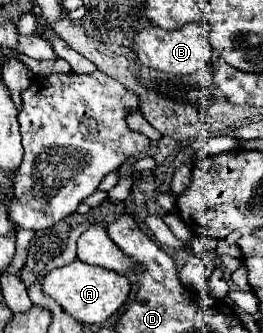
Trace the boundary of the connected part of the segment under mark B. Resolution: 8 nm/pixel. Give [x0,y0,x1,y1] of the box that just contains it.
[135,22,211,74]

